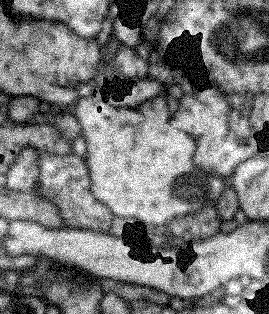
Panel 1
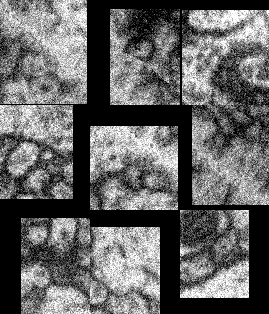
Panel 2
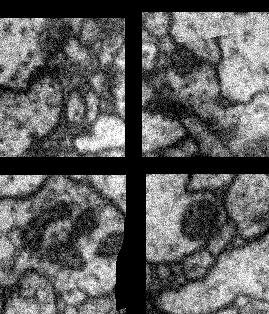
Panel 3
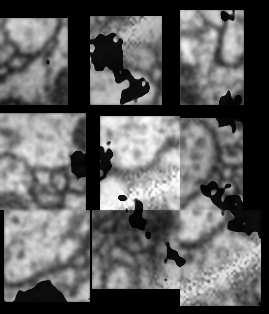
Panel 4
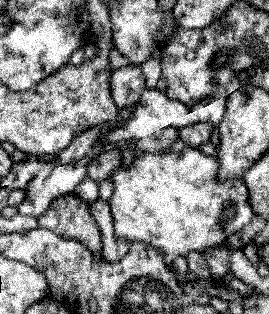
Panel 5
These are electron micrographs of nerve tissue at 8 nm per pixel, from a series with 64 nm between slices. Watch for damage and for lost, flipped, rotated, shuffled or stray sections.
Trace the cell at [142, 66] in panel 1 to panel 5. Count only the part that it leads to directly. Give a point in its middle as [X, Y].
[128, 83]

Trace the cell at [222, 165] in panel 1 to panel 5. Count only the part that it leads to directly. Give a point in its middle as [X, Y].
[252, 122]

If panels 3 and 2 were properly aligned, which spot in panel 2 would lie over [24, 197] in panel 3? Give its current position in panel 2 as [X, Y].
[220, 30]

